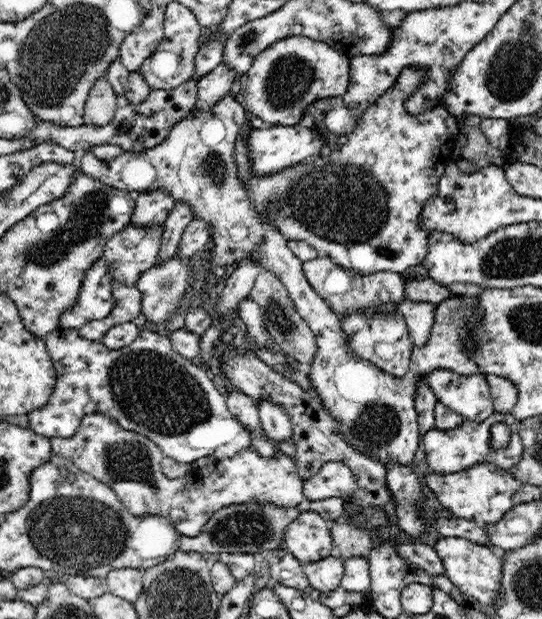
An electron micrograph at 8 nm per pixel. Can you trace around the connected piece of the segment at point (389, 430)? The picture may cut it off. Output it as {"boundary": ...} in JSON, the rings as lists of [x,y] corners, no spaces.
{"boundary":[[[228,93],[222,97],[210,111],[195,111],[191,109],[188,117],[178,121],[171,133],[162,141],[145,151],[124,151],[120,157],[104,161],[94,156],[90,150],[84,153],[80,161],[80,171],[93,181],[100,181],[107,186],[134,193],[137,195],[156,188],[170,191],[170,195],[175,202],[186,202],[192,208],[194,217],[202,218],[208,223],[210,231],[213,232],[212,241],[214,243],[211,255],[213,257],[213,268],[217,266],[225,267],[238,263],[242,260],[254,260],[263,265],[271,273],[278,276],[278,280],[284,284],[289,291],[289,296],[295,303],[296,309],[303,320],[314,332],[317,351],[314,355],[312,365],[307,367],[308,377],[312,382],[312,387],[316,395],[321,399],[324,407],[328,410],[332,418],[336,420],[336,430],[344,434],[344,438],[354,446],[354,448],[364,452],[364,454],[382,462],[398,462],[411,466],[414,455],[418,449],[418,439],[420,439],[419,423],[414,407],[414,394],[417,390],[417,383],[420,378],[424,378],[437,369],[452,370],[460,375],[480,374],[478,362],[474,356],[464,348],[464,337],[468,335],[468,324],[474,319],[478,319],[480,311],[478,306],[478,296],[468,297],[466,295],[451,294],[451,297],[442,301],[435,309],[435,322],[432,325],[431,333],[427,342],[422,347],[414,347],[412,353],[412,365],[402,377],[396,377],[382,371],[378,366],[360,356],[352,354],[352,350],[346,344],[346,333],[340,324],[340,315],[335,312],[325,301],[314,291],[308,283],[302,267],[303,261],[294,255],[288,247],[287,239],[274,227],[268,223],[262,223],[258,217],[257,208],[252,207],[252,201],[248,198],[248,192],[242,186],[242,180],[238,178],[238,168],[234,160],[234,143],[246,122],[248,112],[240,105],[234,95]]]}

